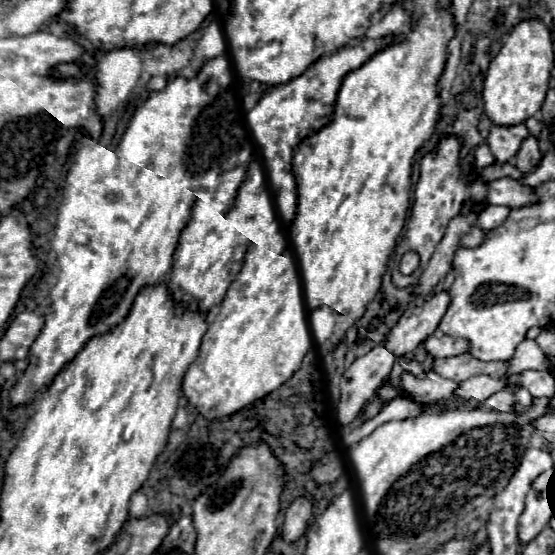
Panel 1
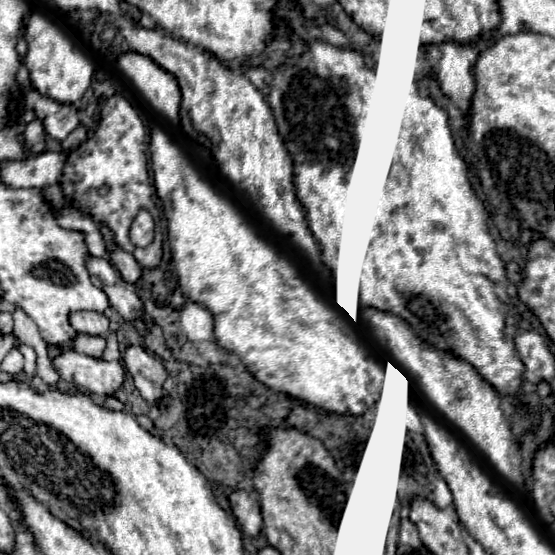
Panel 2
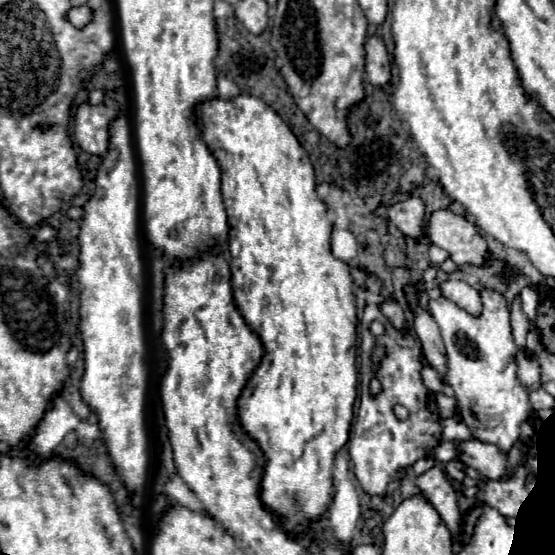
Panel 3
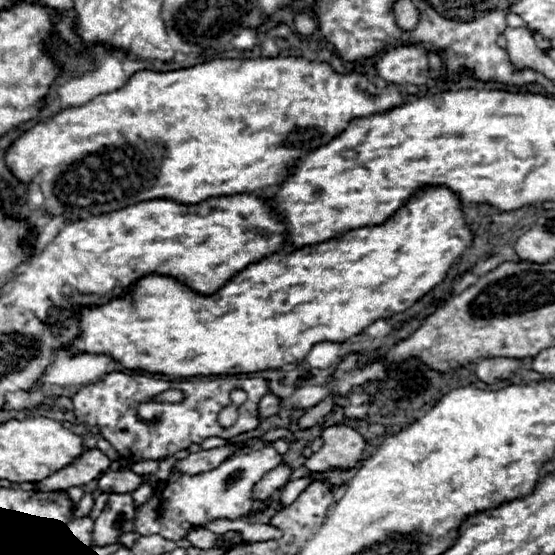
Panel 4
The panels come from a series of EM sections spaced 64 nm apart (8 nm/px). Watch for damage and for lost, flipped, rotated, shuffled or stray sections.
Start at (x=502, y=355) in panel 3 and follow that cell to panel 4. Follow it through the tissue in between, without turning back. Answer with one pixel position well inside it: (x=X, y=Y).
(x=225, y=493)

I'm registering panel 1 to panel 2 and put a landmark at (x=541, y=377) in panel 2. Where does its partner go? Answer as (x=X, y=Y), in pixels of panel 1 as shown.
(x=16, y=354)

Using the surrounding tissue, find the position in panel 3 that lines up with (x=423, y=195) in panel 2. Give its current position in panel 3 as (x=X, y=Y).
(x=129, y=315)

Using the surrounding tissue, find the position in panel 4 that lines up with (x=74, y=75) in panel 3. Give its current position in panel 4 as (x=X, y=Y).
(x=458, y=37)

